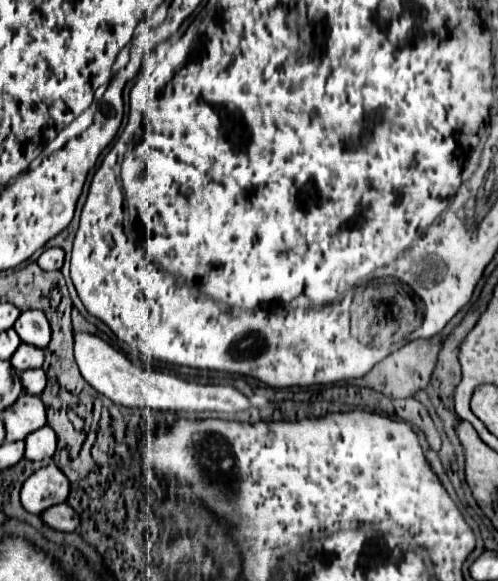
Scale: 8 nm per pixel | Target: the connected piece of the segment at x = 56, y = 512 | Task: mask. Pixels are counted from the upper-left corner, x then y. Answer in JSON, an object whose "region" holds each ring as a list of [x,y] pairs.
{"region":[[[67,502],[45,510],[41,516],[51,528],[61,530],[61,532],[75,532],[79,528],[79,524],[81,524],[77,512]]]}

